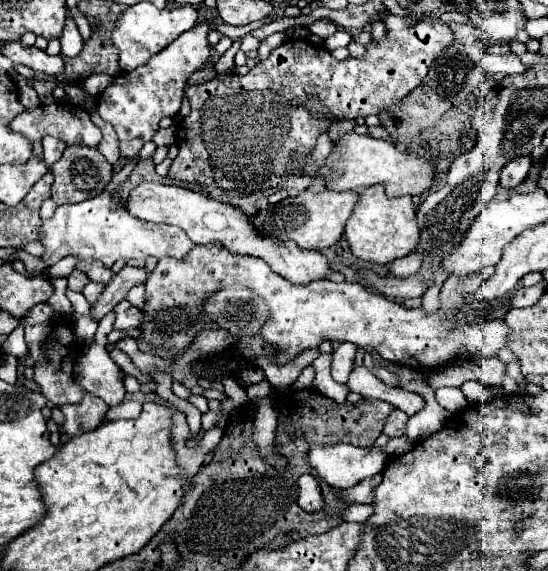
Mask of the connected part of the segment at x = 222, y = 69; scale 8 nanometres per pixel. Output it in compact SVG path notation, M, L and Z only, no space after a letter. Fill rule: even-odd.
M243 38L233 40L231 48L229 48L225 54L221 54L221 58L215 62L215 70L217 70L219 74L233 74L233 70L235 70L233 56L237 54L237 50L239 50L239 46L241 46L241 40L243 40Z

